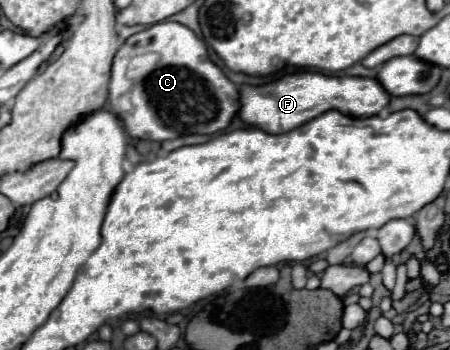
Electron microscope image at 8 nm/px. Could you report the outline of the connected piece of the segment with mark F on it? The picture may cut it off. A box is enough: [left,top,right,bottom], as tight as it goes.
[241,72,389,134]

